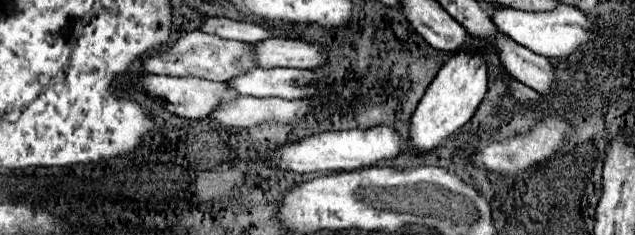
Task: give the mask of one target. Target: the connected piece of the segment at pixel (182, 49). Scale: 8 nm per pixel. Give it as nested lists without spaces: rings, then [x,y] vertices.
[[[191,31],[185,33],[175,45],[161,49],[157,55],[143,61],[145,71],[153,75],[169,75],[169,77],[197,77],[207,81],[231,81],[255,67],[259,67],[257,59],[253,57],[253,47],[249,43],[223,39],[213,33]]]

